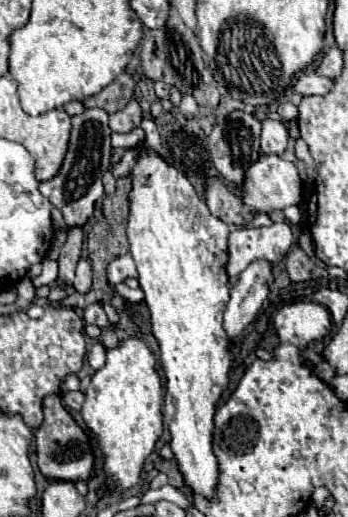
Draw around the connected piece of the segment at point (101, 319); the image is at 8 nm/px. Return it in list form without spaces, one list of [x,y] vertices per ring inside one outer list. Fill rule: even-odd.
[[[92,303],[92,305],[88,305],[88,307],[84,309],[84,321],[86,321],[88,325],[98,325],[100,329],[108,327],[108,323],[110,323],[100,303]]]

